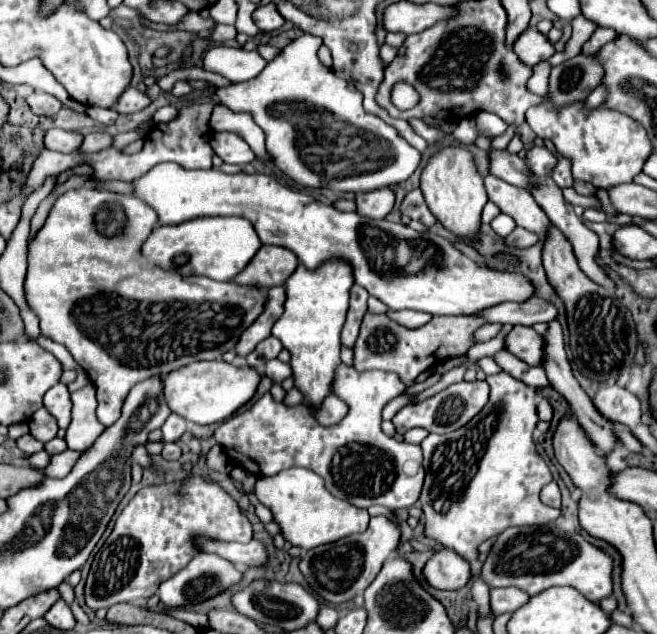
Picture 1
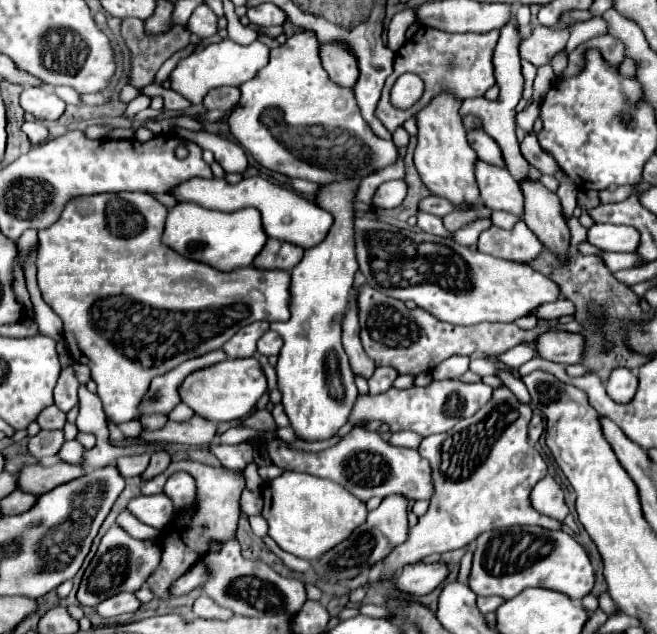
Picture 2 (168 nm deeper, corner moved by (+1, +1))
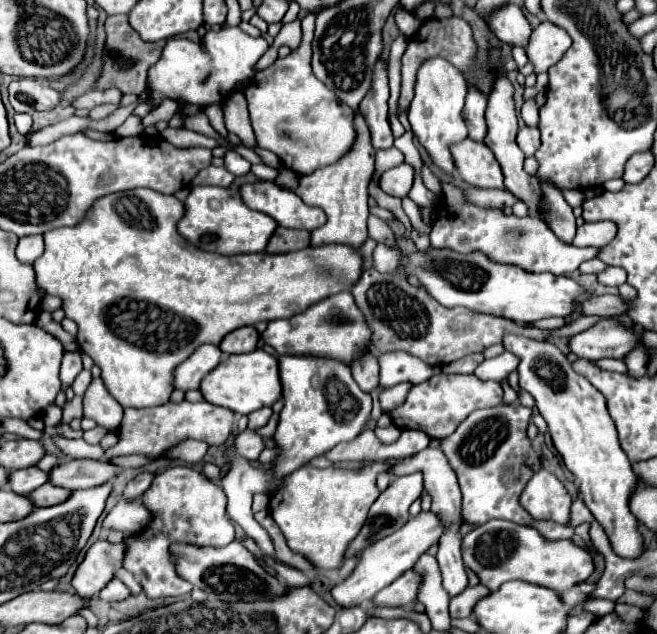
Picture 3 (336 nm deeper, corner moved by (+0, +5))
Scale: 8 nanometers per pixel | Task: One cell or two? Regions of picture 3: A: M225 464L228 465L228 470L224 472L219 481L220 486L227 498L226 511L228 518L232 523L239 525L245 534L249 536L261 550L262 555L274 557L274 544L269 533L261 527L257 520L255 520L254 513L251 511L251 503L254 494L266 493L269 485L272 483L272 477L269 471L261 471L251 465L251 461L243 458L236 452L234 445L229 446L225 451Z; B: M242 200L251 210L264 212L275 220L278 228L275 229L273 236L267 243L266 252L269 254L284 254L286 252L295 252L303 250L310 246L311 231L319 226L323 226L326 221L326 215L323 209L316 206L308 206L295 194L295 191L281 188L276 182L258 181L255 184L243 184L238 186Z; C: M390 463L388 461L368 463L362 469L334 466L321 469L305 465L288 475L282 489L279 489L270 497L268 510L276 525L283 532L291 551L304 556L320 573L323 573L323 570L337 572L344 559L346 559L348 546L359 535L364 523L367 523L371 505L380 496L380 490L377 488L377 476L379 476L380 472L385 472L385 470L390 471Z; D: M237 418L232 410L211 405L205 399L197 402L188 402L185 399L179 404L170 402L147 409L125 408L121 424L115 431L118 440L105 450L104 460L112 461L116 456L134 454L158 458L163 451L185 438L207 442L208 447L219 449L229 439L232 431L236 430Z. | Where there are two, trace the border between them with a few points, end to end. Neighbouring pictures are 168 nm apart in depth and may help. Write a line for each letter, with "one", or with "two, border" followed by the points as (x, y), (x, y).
A: one
B: two, border (278, 226), (302, 228), (310, 231)
C: one
D: one

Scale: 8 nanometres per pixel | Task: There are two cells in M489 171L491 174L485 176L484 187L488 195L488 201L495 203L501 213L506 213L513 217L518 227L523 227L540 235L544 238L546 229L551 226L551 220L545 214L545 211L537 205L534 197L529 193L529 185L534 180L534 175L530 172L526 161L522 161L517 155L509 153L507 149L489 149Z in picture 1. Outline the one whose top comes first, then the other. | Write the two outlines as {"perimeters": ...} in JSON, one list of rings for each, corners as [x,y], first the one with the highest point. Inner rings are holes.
{"perimeters":[[[[490,148],[488,158],[491,175],[524,189],[528,189],[529,185],[532,184],[534,175],[530,172],[526,161],[522,161],[517,155],[509,153],[507,149]]],[[[491,174],[485,176],[484,187],[488,201],[495,203],[501,213],[513,217],[518,227],[540,235],[541,239],[544,238],[546,229],[551,226],[551,220],[537,205],[528,189],[515,187]]]]}

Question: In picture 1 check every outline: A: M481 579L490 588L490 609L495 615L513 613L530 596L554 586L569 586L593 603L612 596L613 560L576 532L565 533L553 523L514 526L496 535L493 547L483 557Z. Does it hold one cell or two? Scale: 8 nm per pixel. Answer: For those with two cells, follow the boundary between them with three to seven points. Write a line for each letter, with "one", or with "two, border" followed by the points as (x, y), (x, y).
A: two, border (490, 589), (494, 587), (515, 586), (529, 596)

